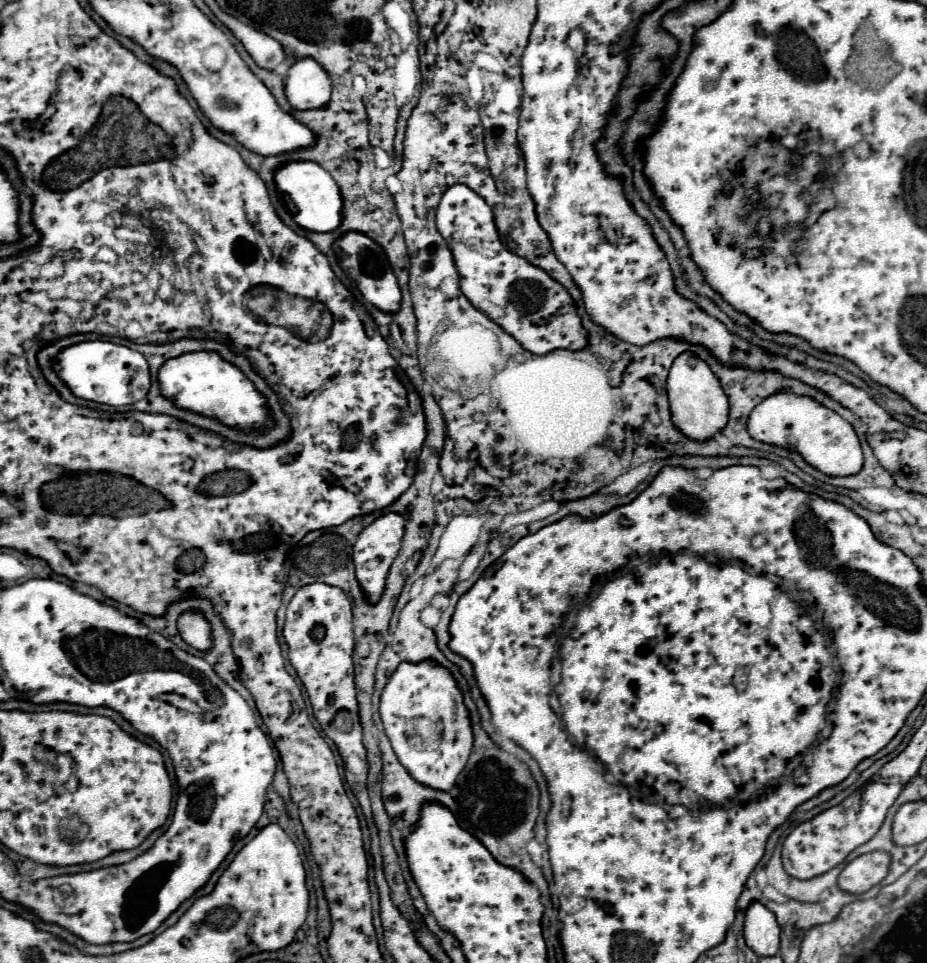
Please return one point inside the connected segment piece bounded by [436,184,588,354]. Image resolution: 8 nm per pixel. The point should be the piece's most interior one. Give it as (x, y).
(538, 311)

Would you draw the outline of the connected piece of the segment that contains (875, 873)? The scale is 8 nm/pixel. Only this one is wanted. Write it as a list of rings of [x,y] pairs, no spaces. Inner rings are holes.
[[[876,850],[862,854],[846,864],[838,876],[838,886],[850,894],[862,894],[880,884],[890,868],[890,854]]]

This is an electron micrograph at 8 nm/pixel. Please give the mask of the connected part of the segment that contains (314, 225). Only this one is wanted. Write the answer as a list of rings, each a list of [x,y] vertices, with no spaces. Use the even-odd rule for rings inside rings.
[[[288,162],[274,174],[278,192],[288,198],[294,222],[312,232],[334,232],[342,222],[342,196],[334,178],[316,162]]]

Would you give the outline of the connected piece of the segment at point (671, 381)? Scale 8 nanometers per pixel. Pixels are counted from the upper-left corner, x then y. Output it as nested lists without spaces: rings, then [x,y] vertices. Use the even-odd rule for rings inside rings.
[[[682,352],[668,374],[666,380],[672,422],[680,432],[684,432],[692,440],[708,440],[716,432],[720,432],[728,422],[728,398],[720,386],[720,380],[714,376],[710,366],[694,356],[692,352]]]

